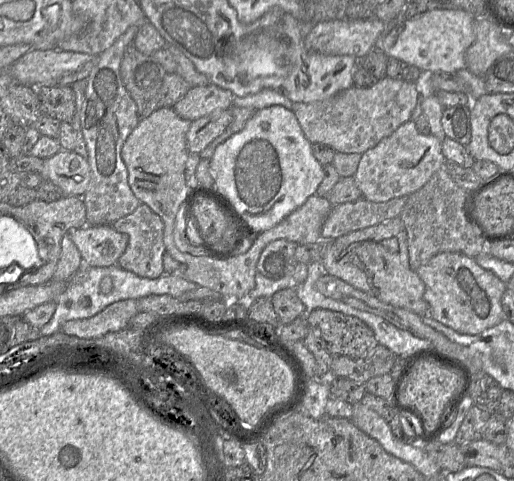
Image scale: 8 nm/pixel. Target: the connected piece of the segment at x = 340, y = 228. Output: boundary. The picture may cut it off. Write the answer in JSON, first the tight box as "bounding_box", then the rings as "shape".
{"bounding_box":[321,196,408,240],"shape":[[[408,196],[387,202],[372,202],[359,198],[333,206],[321,227],[321,238],[334,240],[347,233],[374,226],[400,215]]]}

